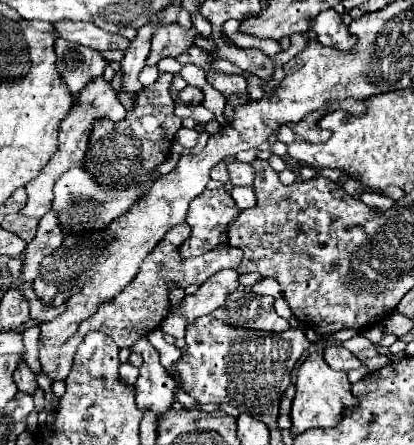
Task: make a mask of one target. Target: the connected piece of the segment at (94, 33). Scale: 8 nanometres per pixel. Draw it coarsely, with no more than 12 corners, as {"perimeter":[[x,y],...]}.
{"perimeter":[[62,20],[54,36],[92,50],[126,50],[130,40],[92,22]]}

